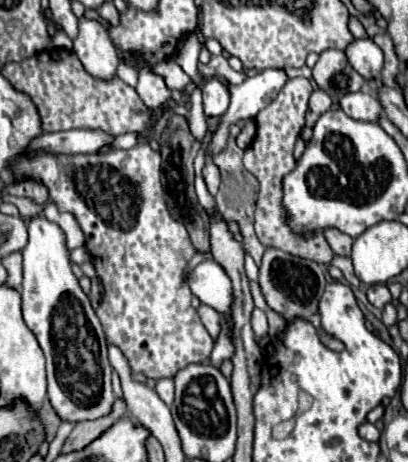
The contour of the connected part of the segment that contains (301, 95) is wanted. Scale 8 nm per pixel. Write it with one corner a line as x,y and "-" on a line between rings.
292,78
280,90
278,98
272,100
264,110
258,112
256,138
246,148
244,166
260,182
260,194
258,194
258,204
256,204
256,234
260,242
264,246
280,248
298,258
308,258
318,264
328,264
332,260
332,248
328,246
324,234
310,234
308,238
306,234
292,234
292,228
288,226
288,216
282,204
282,180
296,166
294,144
300,136
300,130
304,128
304,116
308,110
310,92
312,92
312,86
306,78

